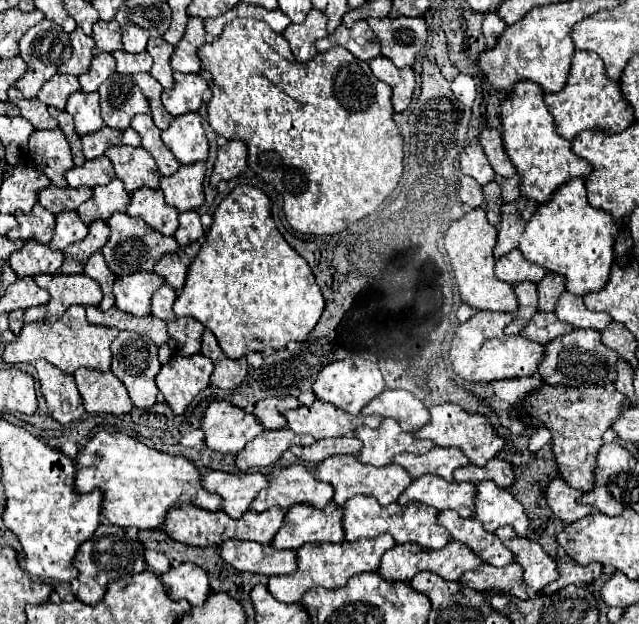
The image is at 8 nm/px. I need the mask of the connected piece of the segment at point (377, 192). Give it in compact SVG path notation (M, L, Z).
M235 18L233 22L229 22L225 26L223 34L217 40L203 44L197 54L199 54L199 60L201 60L201 68L211 74L211 82L213 82L213 88L211 88L213 98L207 104L211 128L223 138L229 138L229 140L235 138L235 140L243 140L247 144L247 152L249 152L247 164L249 164L249 168L261 180L273 184L275 190L283 196L283 202L285 202L283 212L285 212L285 218L291 224L291 228L295 228L301 234L311 234L311 236L337 234L337 232L345 230L345 220L359 220L363 216L369 216L395 190L395 186L397 186L397 182L403 174L403 138L401 138L397 124L393 120L391 86L381 82L379 78L375 78L367 62L355 58L349 50L345 50L341 46L333 46L327 52L317 54L315 58L311 58L307 62L297 62L291 54L289 42L281 34L267 28L267 24L263 24L261 20L255 20L255 18Z

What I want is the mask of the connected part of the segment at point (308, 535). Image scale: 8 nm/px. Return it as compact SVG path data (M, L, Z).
M329 502L325 510L317 510L307 504L291 506L271 544L279 550L297 550L307 542L339 544L345 540L341 518L343 514L335 508L335 502Z

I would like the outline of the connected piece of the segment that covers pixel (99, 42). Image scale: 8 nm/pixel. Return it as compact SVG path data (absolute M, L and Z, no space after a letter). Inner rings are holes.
M99 20L93 26L93 40L95 40L95 54L101 52L115 52L121 48L121 28L117 24L117 20L111 22L103 22Z

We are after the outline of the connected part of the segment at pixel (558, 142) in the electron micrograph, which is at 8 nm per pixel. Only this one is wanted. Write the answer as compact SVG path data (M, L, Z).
M535 82L515 84L513 94L503 102L501 110L501 136L503 148L515 166L521 180L521 194L537 204L551 200L551 194L569 182L571 178L587 178L591 174L591 164L571 152L571 142L563 140L553 124L553 116L543 104L543 90Z

